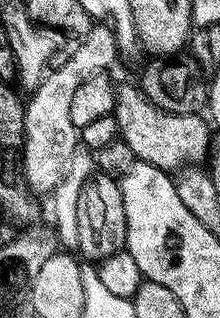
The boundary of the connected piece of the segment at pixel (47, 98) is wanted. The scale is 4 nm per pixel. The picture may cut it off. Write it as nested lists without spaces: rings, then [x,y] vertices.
[[[96,24],[89,31],[89,35],[85,35],[76,45],[79,46],[72,51],[71,57],[65,58],[63,62],[60,60],[43,78],[42,83],[37,88],[30,90],[23,107],[21,177],[28,190],[35,195],[40,195],[39,193],[54,194],[69,167],[69,159],[73,159],[76,149],[80,148],[80,129],[73,127],[73,118],[69,115],[71,101],[77,87],[81,87],[81,83],[85,83],[85,79],[93,79],[93,75],[110,70],[110,65],[116,64],[117,61],[115,31],[106,24]]]

